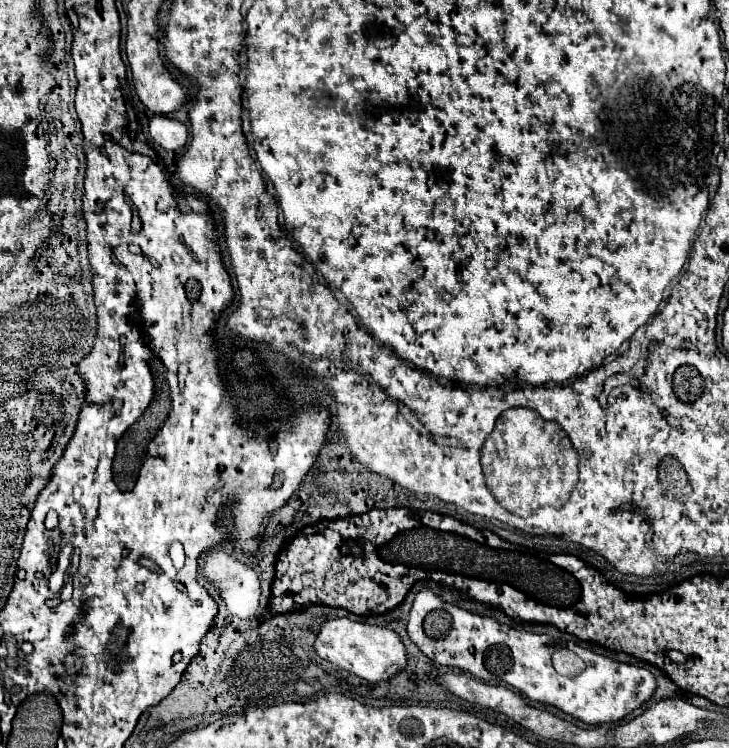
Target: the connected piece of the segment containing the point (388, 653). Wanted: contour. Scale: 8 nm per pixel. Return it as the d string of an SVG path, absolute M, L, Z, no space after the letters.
M347 617L331 619L331 621L323 623L313 647L321 659L325 659L369 683L379 683L379 681L391 679L407 663L405 647L395 631L391 631L387 627L379 627L379 625L359 623L359 621L353 621Z

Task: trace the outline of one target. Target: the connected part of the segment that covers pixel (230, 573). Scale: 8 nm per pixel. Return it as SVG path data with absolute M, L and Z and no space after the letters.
M217 547L205 555L205 563L201 567L201 579L215 585L219 597L225 601L231 615L235 617L255 617L257 615L259 595L261 595L259 577L255 575L255 571L251 571L251 567L245 567L245 563L237 561L237 557L229 555L225 549Z

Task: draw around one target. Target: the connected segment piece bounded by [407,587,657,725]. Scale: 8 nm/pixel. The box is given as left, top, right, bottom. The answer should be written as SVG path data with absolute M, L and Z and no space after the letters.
M423 587L417 593L409 613L407 633L431 661L467 671L485 683L511 685L529 699L553 705L589 725L623 719L651 699L657 689L651 671L599 657L577 643L569 643L567 647L585 661L587 669L577 677L563 677L551 665L551 655L555 651L551 635L517 631L491 617L481 617L453 603L445 603L431 587Z

